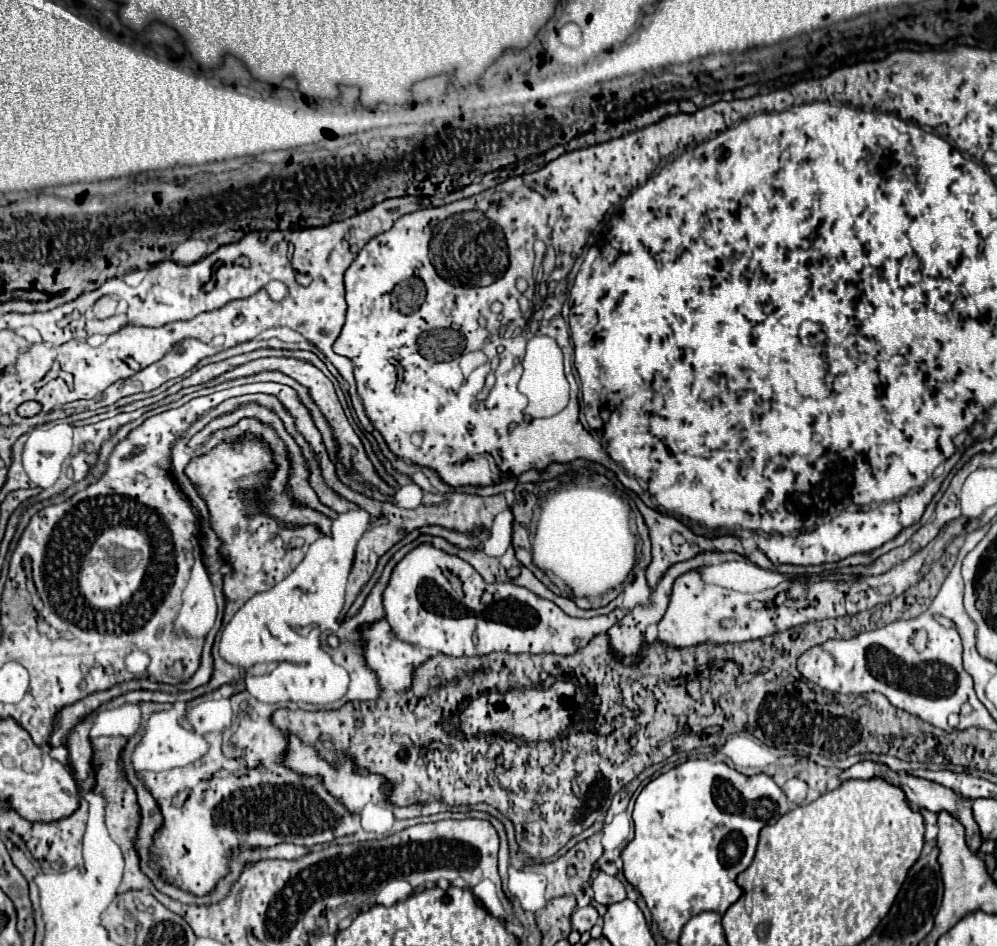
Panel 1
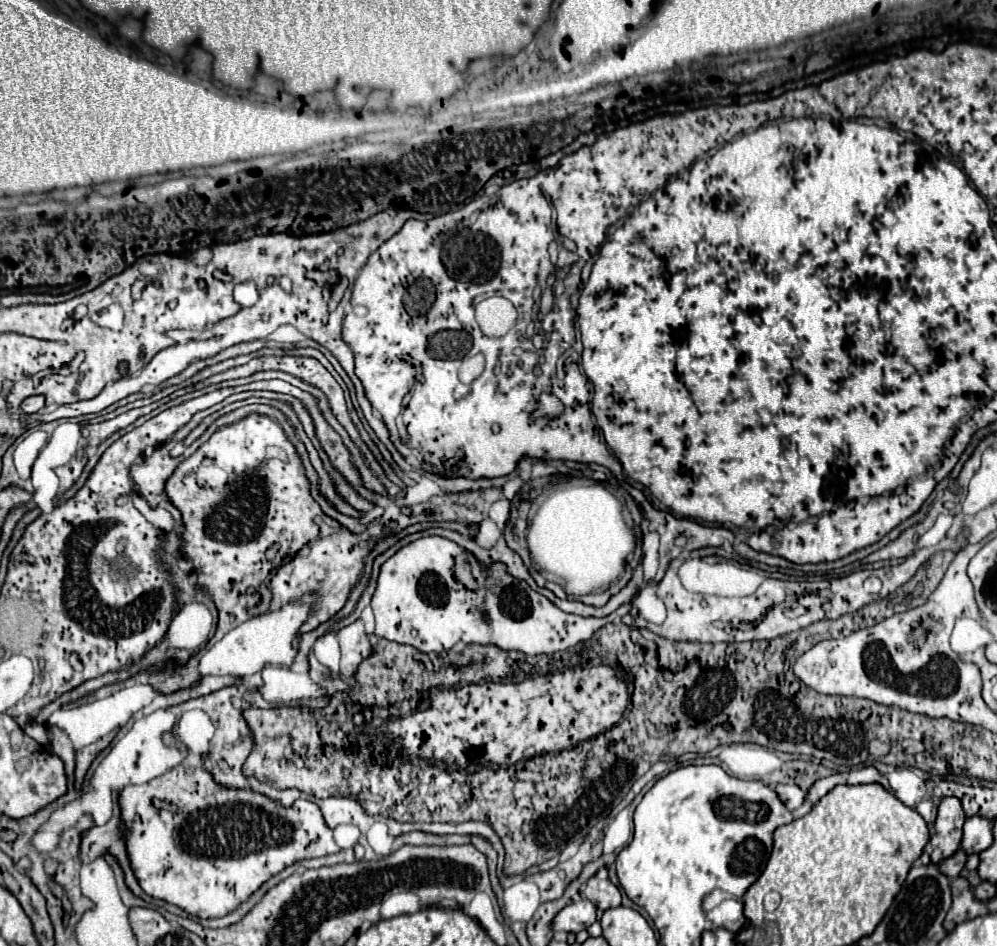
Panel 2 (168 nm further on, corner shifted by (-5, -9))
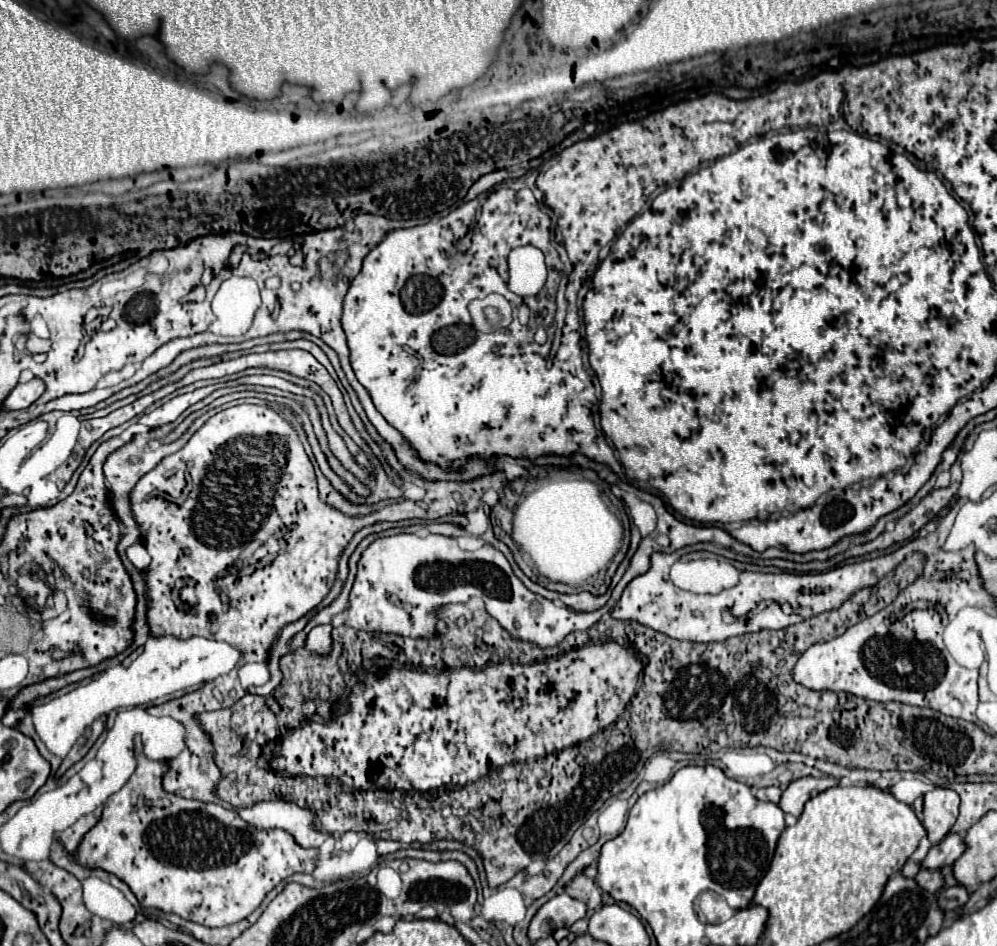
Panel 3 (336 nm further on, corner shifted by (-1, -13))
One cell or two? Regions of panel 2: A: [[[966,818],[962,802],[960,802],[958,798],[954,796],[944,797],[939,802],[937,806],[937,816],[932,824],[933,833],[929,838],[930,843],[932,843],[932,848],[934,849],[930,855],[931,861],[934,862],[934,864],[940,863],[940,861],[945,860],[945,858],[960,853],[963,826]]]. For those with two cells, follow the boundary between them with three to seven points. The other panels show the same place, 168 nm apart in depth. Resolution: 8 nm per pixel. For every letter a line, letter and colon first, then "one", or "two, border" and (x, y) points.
A: one

